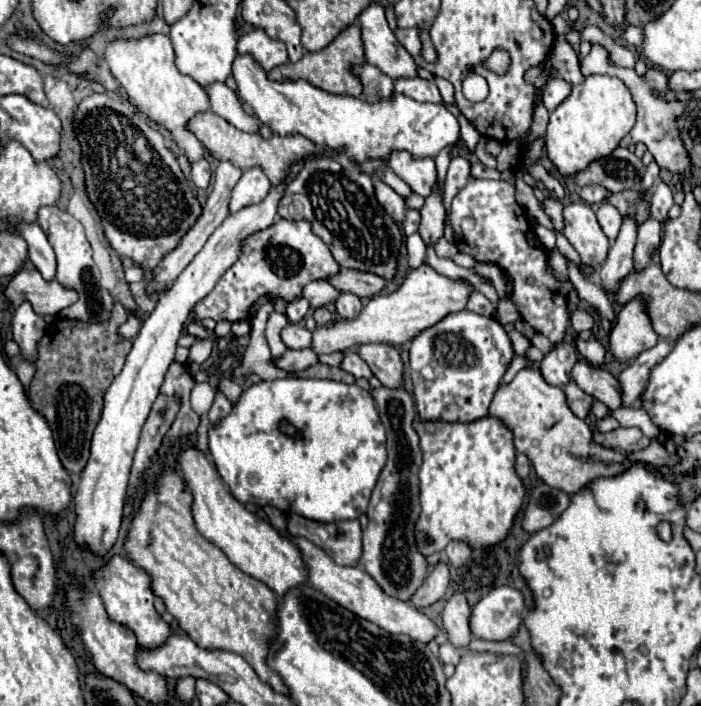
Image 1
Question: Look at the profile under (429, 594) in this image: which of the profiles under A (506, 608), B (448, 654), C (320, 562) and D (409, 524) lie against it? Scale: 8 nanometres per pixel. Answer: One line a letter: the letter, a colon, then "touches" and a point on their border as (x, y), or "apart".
A: apart
B: apart
C: touches (415, 606)
D: touches (420, 585)

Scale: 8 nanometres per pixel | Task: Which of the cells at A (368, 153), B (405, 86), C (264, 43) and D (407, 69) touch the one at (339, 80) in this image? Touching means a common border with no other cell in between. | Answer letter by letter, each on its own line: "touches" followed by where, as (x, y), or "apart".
A: touches (311, 85)
B: apart
C: touches (276, 65)
D: touches (362, 40)

